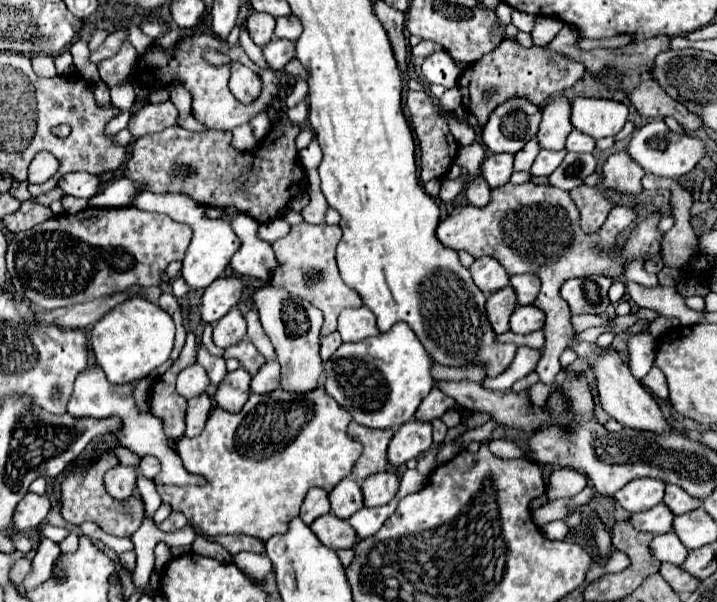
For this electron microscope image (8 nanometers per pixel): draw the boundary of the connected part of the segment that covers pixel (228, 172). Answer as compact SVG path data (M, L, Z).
M283 118L281 124L275 124L267 138L263 138L261 148L239 154L231 148L231 132L189 132L181 126L173 126L135 140L125 176L141 182L149 192L185 192L199 204L235 206L257 222L269 222L281 216L289 200L305 192L307 186L305 172L297 164L295 138L299 130L299 126Z

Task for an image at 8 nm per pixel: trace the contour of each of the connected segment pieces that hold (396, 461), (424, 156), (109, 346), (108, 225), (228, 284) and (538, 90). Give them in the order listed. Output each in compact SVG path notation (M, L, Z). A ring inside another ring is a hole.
M405 422L389 442L387 460L393 468L399 468L411 458L421 456L431 446L431 424L425 422Z
M409 90L407 93L408 117L410 118L411 126L417 134L417 140L419 140L419 146L421 146L421 182L427 182L427 180L433 180L433 178L443 178L443 174L449 172L455 156L457 156L457 150L459 150L459 144L457 140L451 136L449 132L449 126L447 122L435 112L435 103L433 98L422 91Z
M141 298L119 304L109 314L105 314L91 332L91 346L97 366L105 372L107 380L113 384L131 384L149 376L157 366L161 366L171 350L175 338L175 324L171 316L157 304Z
M135 206L123 208L85 208L77 214L61 214L41 222L39 226L13 236L7 248L7 270L13 288L31 304L53 310L69 304L89 302L99 296L123 292L129 286L159 286L161 272L173 260L183 260L191 242L191 228L171 220L165 214L137 210Z
M221 276L209 284L201 296L201 318L207 324L215 324L225 312L229 312L241 298L243 282L237 278Z
M505 38L505 42L501 42L501 46L497 46L497 50L493 50L493 54L485 54L485 58L481 58L481 62L473 62L469 68L465 68L461 72L459 78L459 90L463 94L463 106L469 114L473 114L479 122L479 126L485 126L491 112L501 104L507 102L513 96L523 96L529 102L543 106L547 98L561 94L563 90L575 86L585 74L585 66L571 62L567 58L563 58L561 54L553 54L551 50L539 48L539 46L531 46L531 48L523 48L515 39ZM495 88L495 94L485 98L485 90Z

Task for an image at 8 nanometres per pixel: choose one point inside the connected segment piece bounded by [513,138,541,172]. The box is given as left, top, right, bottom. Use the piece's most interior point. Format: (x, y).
(524, 158)

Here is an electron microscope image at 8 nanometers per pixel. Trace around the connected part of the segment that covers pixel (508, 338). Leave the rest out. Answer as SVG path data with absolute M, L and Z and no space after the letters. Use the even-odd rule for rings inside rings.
M539 330L539 332L533 332L533 334L527 334L527 336L521 336L521 334L513 334L513 332L507 332L507 334L499 336L499 342L515 342L517 346L543 348L543 330Z

